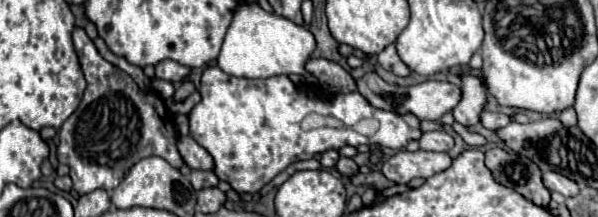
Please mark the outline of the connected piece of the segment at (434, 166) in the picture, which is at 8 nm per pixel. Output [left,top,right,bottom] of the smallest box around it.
[383,149,451,185]

